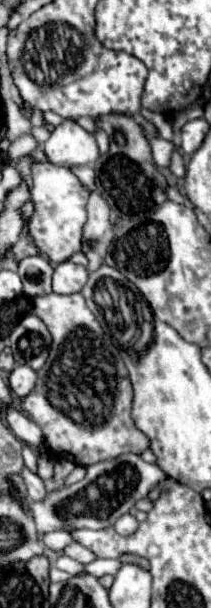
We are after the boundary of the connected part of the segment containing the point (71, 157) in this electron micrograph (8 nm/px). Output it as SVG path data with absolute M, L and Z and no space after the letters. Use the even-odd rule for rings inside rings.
M73 120L57 126L41 148L51 164L67 168L91 166L99 158L95 136L77 126Z

